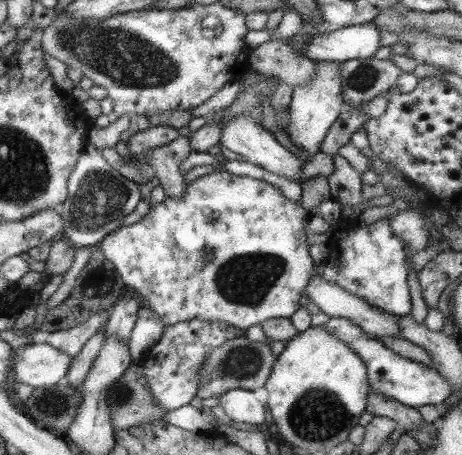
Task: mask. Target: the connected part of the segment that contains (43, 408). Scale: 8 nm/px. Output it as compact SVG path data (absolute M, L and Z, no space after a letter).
M66 378L48 387L33 388L30 396L22 402L22 410L40 428L63 437L67 426L75 419L79 402L80 386L71 387Z

